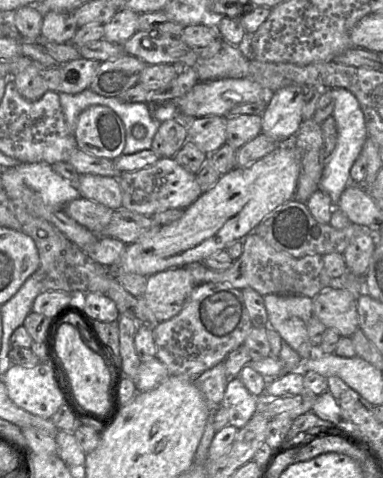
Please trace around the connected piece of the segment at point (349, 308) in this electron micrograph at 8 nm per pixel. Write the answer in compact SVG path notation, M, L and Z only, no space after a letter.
M327 287L313 298L313 316L345 337L359 329L357 298L348 290Z

